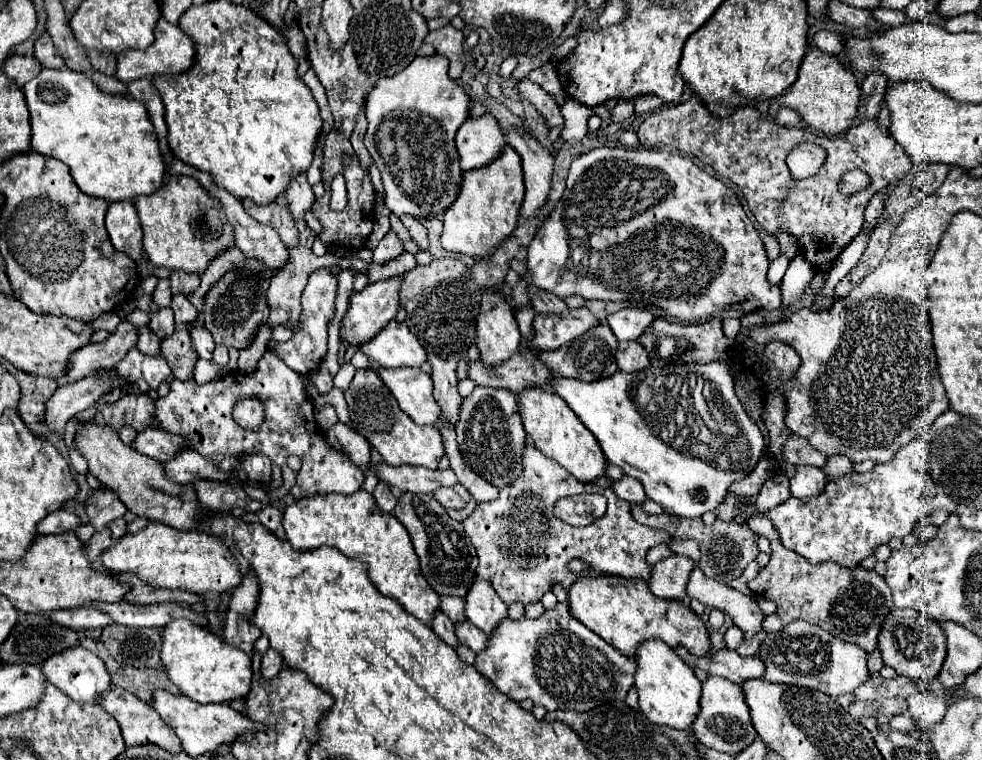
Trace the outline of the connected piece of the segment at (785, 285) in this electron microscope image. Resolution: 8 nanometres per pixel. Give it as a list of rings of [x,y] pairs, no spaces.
[[[795,256],[785,272],[785,278],[781,282],[781,300],[783,304],[787,304],[787,308],[791,308],[793,304],[797,304],[803,296],[807,286],[811,284],[815,272],[813,266],[803,258],[803,256]]]

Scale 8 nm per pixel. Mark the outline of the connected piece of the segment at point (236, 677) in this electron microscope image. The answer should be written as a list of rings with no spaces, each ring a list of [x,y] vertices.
[[[185,618],[169,622],[167,628],[163,628],[161,662],[179,692],[199,704],[245,698],[251,688],[251,658],[243,650],[223,642],[207,628],[195,626]]]

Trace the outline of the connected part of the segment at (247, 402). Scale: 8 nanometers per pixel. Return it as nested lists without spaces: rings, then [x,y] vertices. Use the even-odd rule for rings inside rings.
[[[245,396],[237,400],[233,408],[233,418],[241,428],[257,430],[265,420],[265,404],[257,396]]]

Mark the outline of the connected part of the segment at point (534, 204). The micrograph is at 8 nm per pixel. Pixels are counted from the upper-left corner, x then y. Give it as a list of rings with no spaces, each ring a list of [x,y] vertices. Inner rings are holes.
[[[525,128],[509,130],[507,144],[521,156],[525,172],[525,200],[519,210],[521,220],[535,220],[537,212],[547,204],[553,176],[553,156]]]

